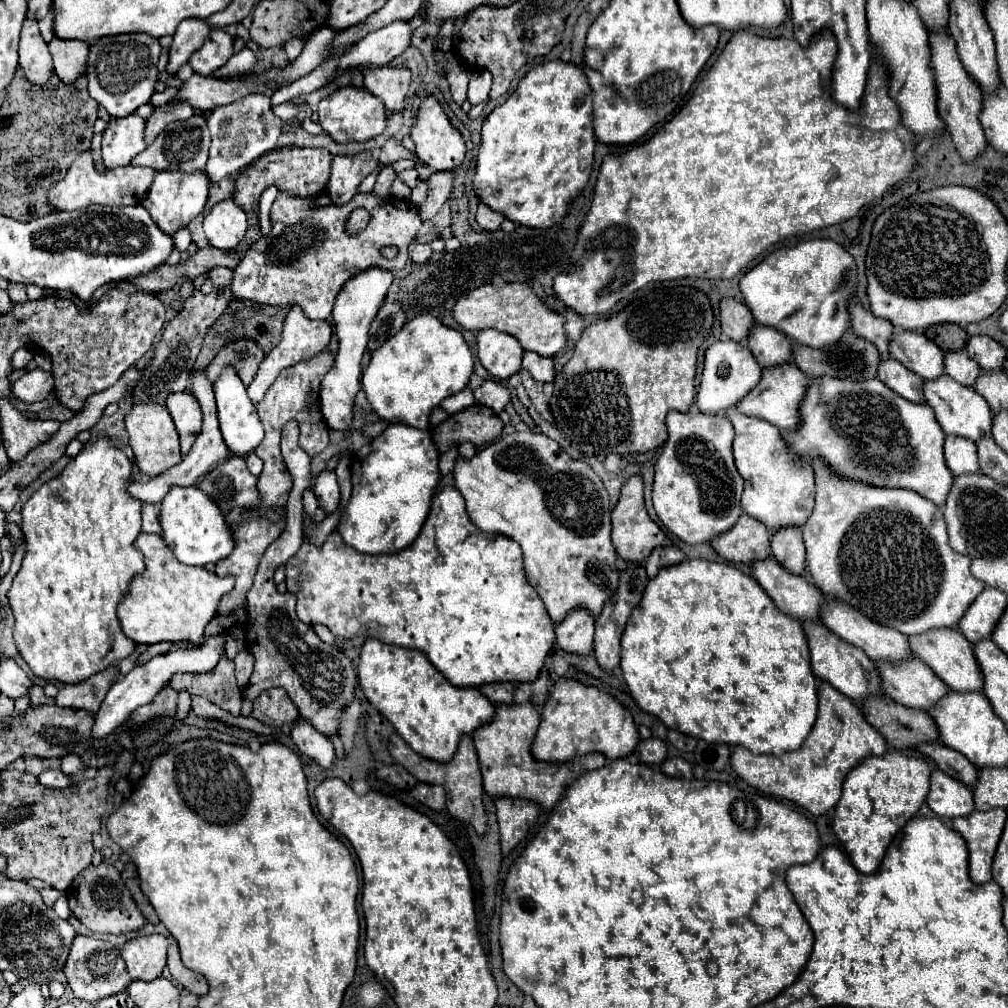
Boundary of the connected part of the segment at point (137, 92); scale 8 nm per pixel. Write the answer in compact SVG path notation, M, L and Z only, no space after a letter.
M131 33L131 35L115 35L97 39L89 47L89 95L107 109L111 117L127 117L139 105L147 103L153 95L153 87L157 83L157 61L159 61L161 45L155 37L147 33Z

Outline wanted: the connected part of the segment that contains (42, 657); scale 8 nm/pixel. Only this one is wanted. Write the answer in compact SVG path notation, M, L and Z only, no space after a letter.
M99 437L91 443L87 443L81 453L69 461L69 465L59 473L59 477L47 481L37 493L33 493L33 497L25 503L21 515L23 515L23 535L27 541L27 553L23 557L23 565L17 573L17 577L13 579L11 589L7 591L7 599L9 605L13 609L15 615L15 629L13 629L13 639L17 645L19 655L25 659L25 663L29 665L29 669L33 671L33 675L45 679L45 681L55 681L55 683L79 683L111 665L119 665L121 659L129 657L135 651L135 641L131 641L129 637L125 637L125 633L121 631L119 619L117 619L117 605L121 603L121 599L129 593L129 585L133 581L135 575L141 575L145 571L145 563L143 563L143 553L137 551L135 547L135 539L141 533L141 503L137 499L133 499L127 493L127 483L131 481L131 461L125 457L123 451L113 449L111 441Z

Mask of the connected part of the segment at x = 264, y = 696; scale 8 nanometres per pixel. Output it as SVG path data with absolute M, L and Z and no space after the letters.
M267 689L253 701L253 713L255 719L263 721L271 727L281 725L293 725L299 719L299 713L293 705L293 701L283 693L283 689Z

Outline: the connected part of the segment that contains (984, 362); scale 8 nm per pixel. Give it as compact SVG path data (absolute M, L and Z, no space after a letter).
M975 335L967 339L967 347L965 351L969 353L969 357L973 361L979 363L981 369L1003 369L1007 351L1003 345L999 345L995 339L987 337L987 335Z

